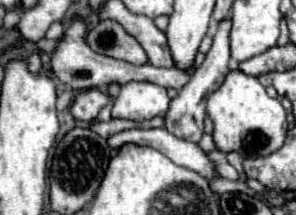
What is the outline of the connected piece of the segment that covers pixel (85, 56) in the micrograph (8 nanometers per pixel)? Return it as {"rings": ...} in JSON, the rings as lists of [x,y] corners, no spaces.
{"rings":[[[72,18],[68,24],[64,24],[64,38],[52,54],[52,72],[60,82],[70,86],[72,90],[102,88],[102,86],[108,86],[112,82],[126,84],[126,82],[132,82],[132,80],[154,82],[154,84],[164,86],[164,88],[172,86],[176,90],[180,90],[190,80],[190,74],[180,72],[176,68],[154,68],[152,64],[134,66],[134,64],[128,64],[128,62],[122,62],[122,60],[112,60],[108,56],[96,56],[96,52],[92,52],[86,44],[86,26],[78,18]]]}

